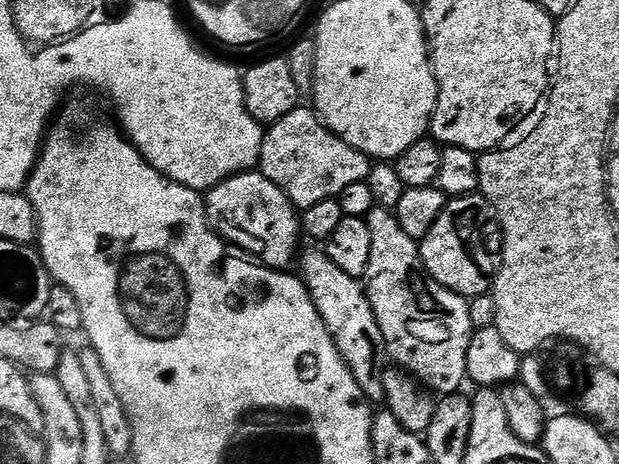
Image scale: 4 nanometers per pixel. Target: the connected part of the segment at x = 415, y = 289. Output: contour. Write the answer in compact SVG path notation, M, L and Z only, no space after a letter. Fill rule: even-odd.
M371 209L367 219L374 247L370 250L366 288L389 358L433 394L459 394L468 381L466 351L470 351L474 332L468 301L442 287L426 271L418 242L402 231L393 210Z

